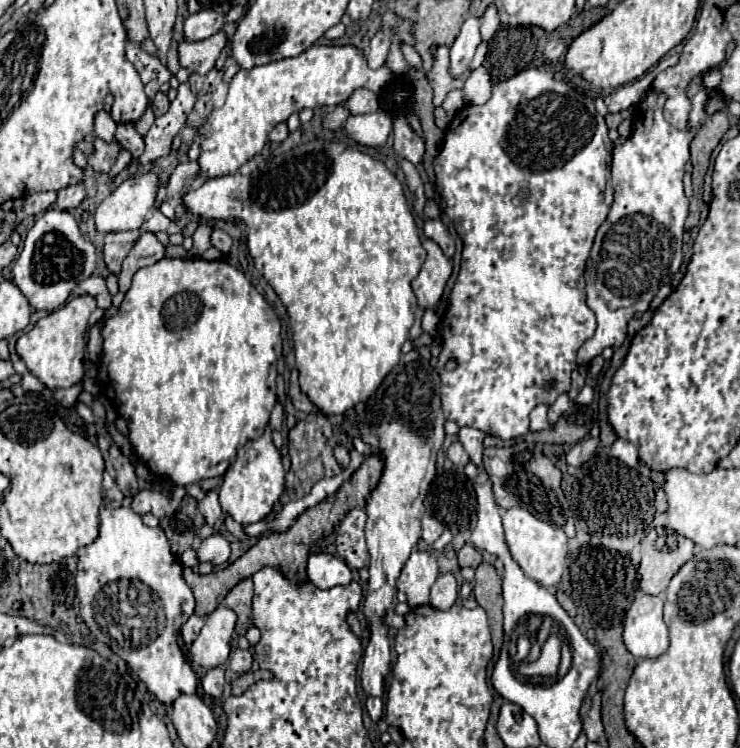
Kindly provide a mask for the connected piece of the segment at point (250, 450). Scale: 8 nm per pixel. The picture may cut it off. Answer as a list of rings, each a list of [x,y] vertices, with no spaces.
[[[266,426],[263,436],[247,442],[239,452],[237,460],[229,466],[223,476],[223,484],[219,488],[219,502],[223,516],[231,516],[235,522],[247,526],[263,520],[273,510],[275,502],[283,494],[285,488],[285,470],[281,464],[281,454],[273,446],[272,430]]]

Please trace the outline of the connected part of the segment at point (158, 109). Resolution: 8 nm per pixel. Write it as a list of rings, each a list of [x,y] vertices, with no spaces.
[[[157,92],[157,96],[155,96],[155,98],[153,98],[153,102],[151,102],[151,108],[153,108],[155,116],[165,114],[165,112],[169,110],[169,100],[167,100],[167,96],[165,96],[163,92]]]

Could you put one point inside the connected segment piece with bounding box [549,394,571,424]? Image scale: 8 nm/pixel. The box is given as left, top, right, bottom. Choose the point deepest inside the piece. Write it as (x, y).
(562, 403)

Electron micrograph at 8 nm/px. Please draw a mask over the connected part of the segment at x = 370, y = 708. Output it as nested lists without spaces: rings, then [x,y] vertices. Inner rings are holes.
[[[367,696],[367,702],[365,702],[365,706],[367,706],[367,712],[369,712],[369,716],[377,722],[379,718],[381,718],[381,710],[383,710],[383,702],[381,702],[381,698],[375,698],[375,696]]]

